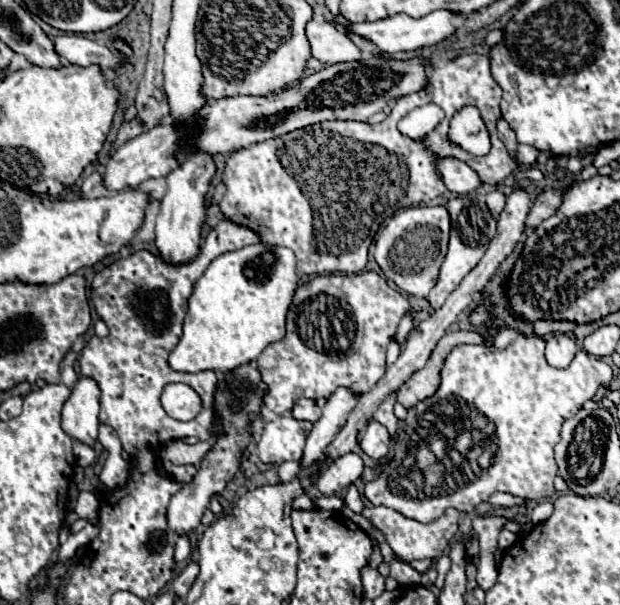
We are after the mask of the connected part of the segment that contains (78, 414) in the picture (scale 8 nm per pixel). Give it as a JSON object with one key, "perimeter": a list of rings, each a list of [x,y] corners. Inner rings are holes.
{"perimeter":[[[78,378],[72,388],[72,396],[62,408],[62,430],[72,438],[94,448],[98,438],[98,404],[100,392],[94,380]]]}

